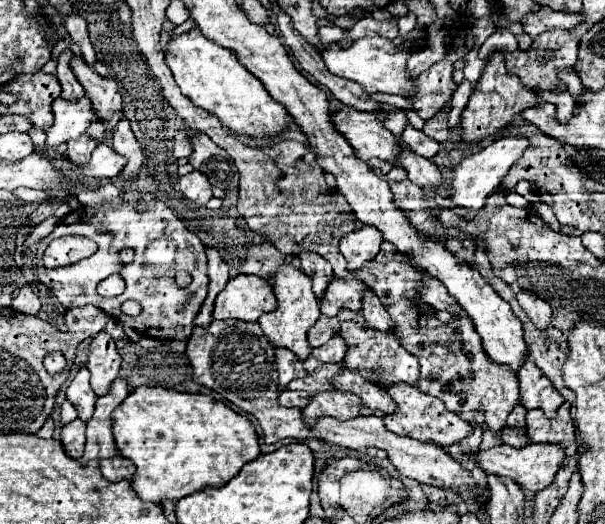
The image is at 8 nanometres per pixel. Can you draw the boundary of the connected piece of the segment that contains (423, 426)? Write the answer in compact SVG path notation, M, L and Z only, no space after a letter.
M395 384L393 388L389 388L389 396L397 402L399 410L395 414L387 414L383 420L387 422L387 430L401 434L401 436L411 436L415 440L423 440L423 442L437 442L441 446L451 446L461 442L463 438L473 434L473 426L467 420L461 420L455 412L447 410L445 404L429 394L423 394L417 386L411 384Z

